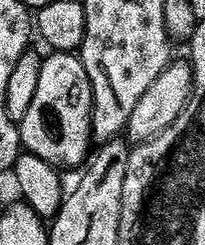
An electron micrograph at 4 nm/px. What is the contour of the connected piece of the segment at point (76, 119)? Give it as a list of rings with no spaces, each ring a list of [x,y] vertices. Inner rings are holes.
[[[49,51],[40,62],[38,86],[26,114],[18,122],[23,151],[46,158],[56,168],[79,169],[90,155],[92,138],[92,87],[76,52]]]

